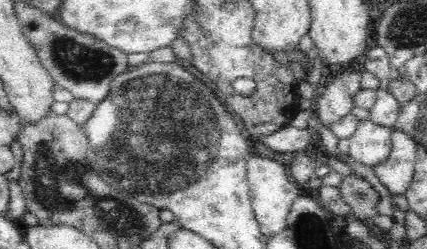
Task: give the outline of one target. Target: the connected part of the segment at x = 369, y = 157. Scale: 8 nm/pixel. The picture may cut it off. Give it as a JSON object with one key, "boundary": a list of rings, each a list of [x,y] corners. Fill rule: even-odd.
{"boundary":[[[370,118],[360,121],[358,129],[349,137],[349,154],[355,161],[374,168],[384,163],[392,152],[393,128],[378,125]]]}

